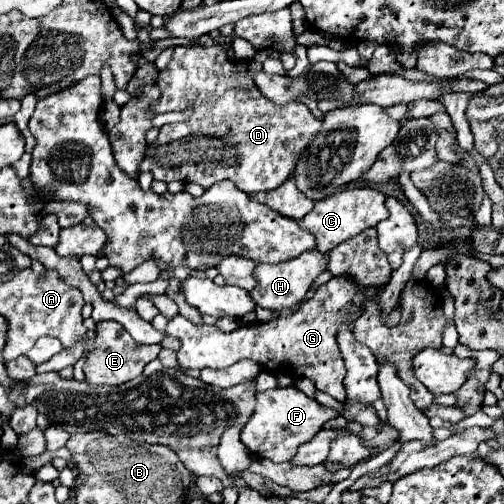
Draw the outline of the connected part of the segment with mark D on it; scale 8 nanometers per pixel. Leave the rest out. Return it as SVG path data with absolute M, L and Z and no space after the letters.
M175 47L165 71L159 71L157 85L161 97L151 105L155 114L173 109L183 111L193 103L193 115L185 123L163 125L155 143L149 143L139 173L153 173L153 179L171 183L197 183L209 189L213 183L229 179L245 193L271 191L293 171L299 153L317 137L321 121L303 103L273 105L253 83L253 73L261 69L255 61L229 61L227 51L211 47Z

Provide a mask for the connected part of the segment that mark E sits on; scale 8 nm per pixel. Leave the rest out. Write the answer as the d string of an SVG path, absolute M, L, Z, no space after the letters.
M103 321L97 325L95 349L87 355L85 361L85 381L89 385L121 385L143 373L143 367L153 361L161 351L161 345L141 345L131 339L123 325L115 321Z

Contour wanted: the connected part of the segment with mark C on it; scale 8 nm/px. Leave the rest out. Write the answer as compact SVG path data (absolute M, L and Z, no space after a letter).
M351 187L333 193L333 197L327 197L325 201L317 201L315 207L301 219L299 225L317 237L319 253L329 253L333 247L359 235L363 229L375 227L379 221L387 217L389 213L385 209L385 195L381 191L373 187Z

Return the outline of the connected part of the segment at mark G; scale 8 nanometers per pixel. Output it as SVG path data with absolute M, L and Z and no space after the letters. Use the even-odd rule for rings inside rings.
M334 276L324 285L321 285L315 295L303 303L293 315L277 317L267 323L247 323L237 327L231 333L221 331L215 325L195 325L189 319L177 315L169 321L167 333L181 341L181 349L177 353L179 365L189 369L227 369L241 359L251 359L261 365L271 375L289 375L293 379L311 379L315 381L317 391L329 393L337 401L344 403L346 392L343 385L347 370L341 351L337 347L335 335L341 321L355 320L359 313L363 313L364 305L371 295L371 287L357 283L351 277ZM357 287L363 287L363 301L354 307L352 301L357 293Z

